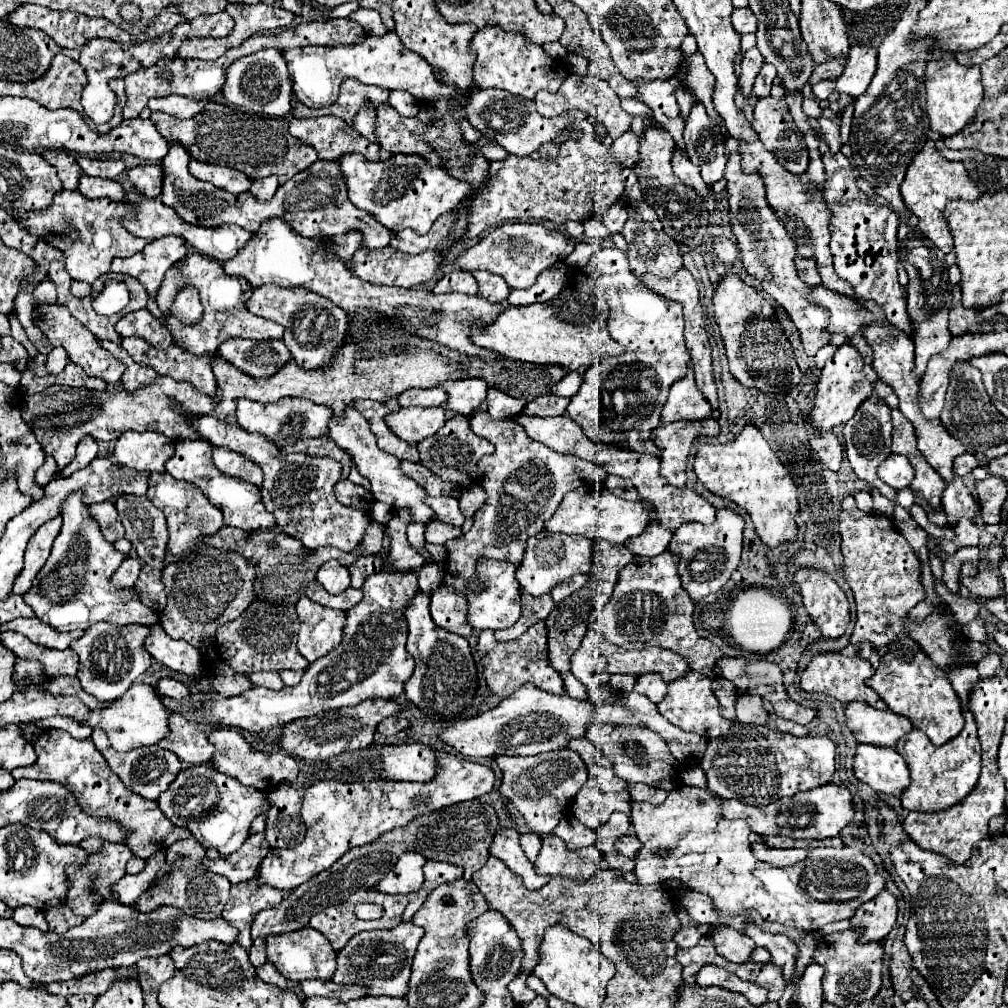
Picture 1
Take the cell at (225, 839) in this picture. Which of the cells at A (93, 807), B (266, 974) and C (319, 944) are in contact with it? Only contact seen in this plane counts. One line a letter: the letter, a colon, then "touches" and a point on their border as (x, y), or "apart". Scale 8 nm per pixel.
A: touches (170, 820)
B: apart
C: apart

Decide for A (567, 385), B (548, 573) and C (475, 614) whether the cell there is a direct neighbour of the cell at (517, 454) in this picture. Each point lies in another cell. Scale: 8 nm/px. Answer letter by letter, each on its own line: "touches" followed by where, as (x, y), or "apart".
A: apart
B: touches (525, 545)
C: touches (487, 558)

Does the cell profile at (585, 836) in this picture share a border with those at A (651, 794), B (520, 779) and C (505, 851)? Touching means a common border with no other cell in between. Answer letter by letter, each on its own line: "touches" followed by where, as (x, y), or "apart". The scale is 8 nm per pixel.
A: apart
B: touches (559, 821)
C: apart

